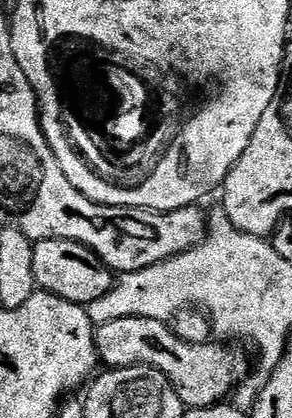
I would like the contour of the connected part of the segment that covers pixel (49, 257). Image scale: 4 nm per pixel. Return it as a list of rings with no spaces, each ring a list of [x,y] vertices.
[[[49,238],[34,243],[32,272],[37,289],[47,290],[49,294],[79,304],[100,300],[113,288],[116,281],[115,271],[104,264],[104,260],[100,260],[100,256],[92,252],[92,248],[63,238]]]

